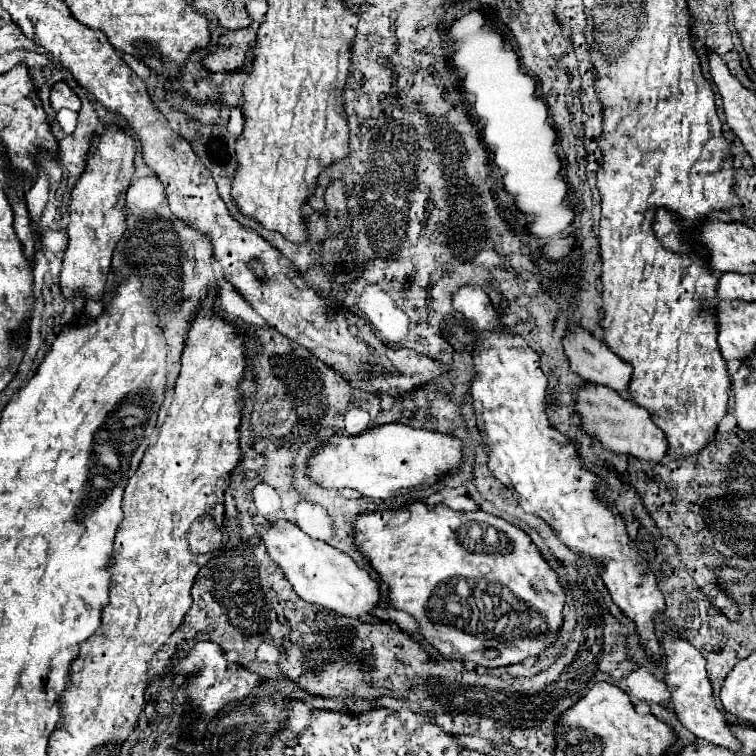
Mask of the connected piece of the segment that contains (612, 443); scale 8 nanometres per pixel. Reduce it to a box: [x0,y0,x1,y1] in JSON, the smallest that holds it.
[576,384,668,462]

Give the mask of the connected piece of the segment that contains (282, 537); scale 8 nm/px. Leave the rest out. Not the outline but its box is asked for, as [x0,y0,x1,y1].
[256,520,380,622]

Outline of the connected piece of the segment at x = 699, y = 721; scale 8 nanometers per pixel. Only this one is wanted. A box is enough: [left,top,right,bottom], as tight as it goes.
[662,634,742,752]

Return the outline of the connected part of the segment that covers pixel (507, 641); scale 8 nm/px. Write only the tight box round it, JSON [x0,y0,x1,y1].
[356,502,566,668]

